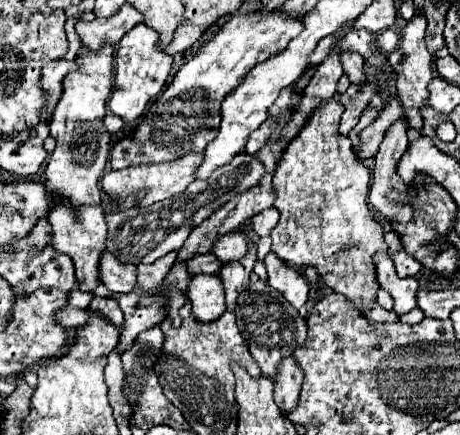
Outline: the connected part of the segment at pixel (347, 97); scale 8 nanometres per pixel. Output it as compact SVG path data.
M362 82L362 84L350 84L348 92L344 92L340 96L340 102L344 104L344 114L342 114L342 122L338 132L342 136L348 136L348 132L358 124L362 112L366 110L366 106L370 104L370 98L376 94L380 84L372 84L372 82Z

